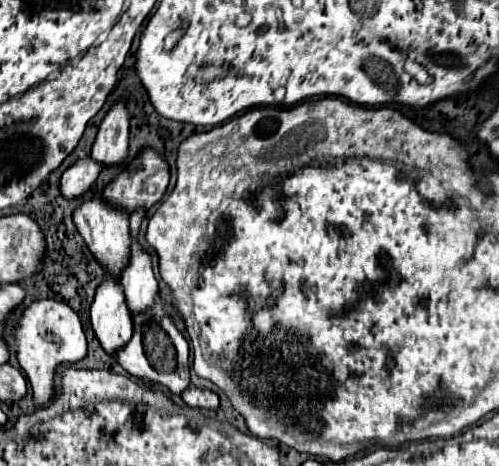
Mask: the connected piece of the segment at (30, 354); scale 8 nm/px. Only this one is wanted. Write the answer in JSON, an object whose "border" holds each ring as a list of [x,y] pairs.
{"border":[[[36,300],[30,308],[24,310],[22,320],[16,328],[16,342],[18,342],[18,362],[32,384],[36,406],[44,406],[52,400],[56,368],[60,364],[80,362],[82,358],[86,358],[88,352],[86,336],[78,314],[68,304],[56,300]]]}

